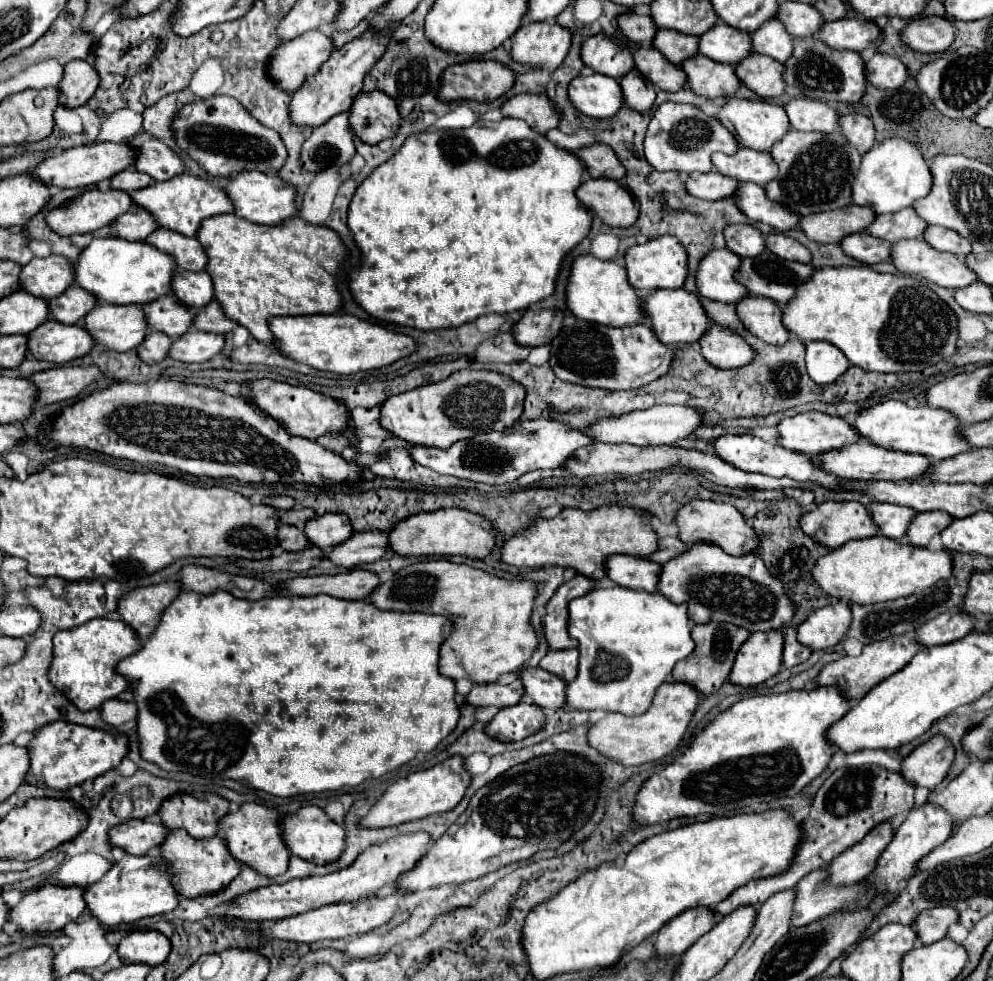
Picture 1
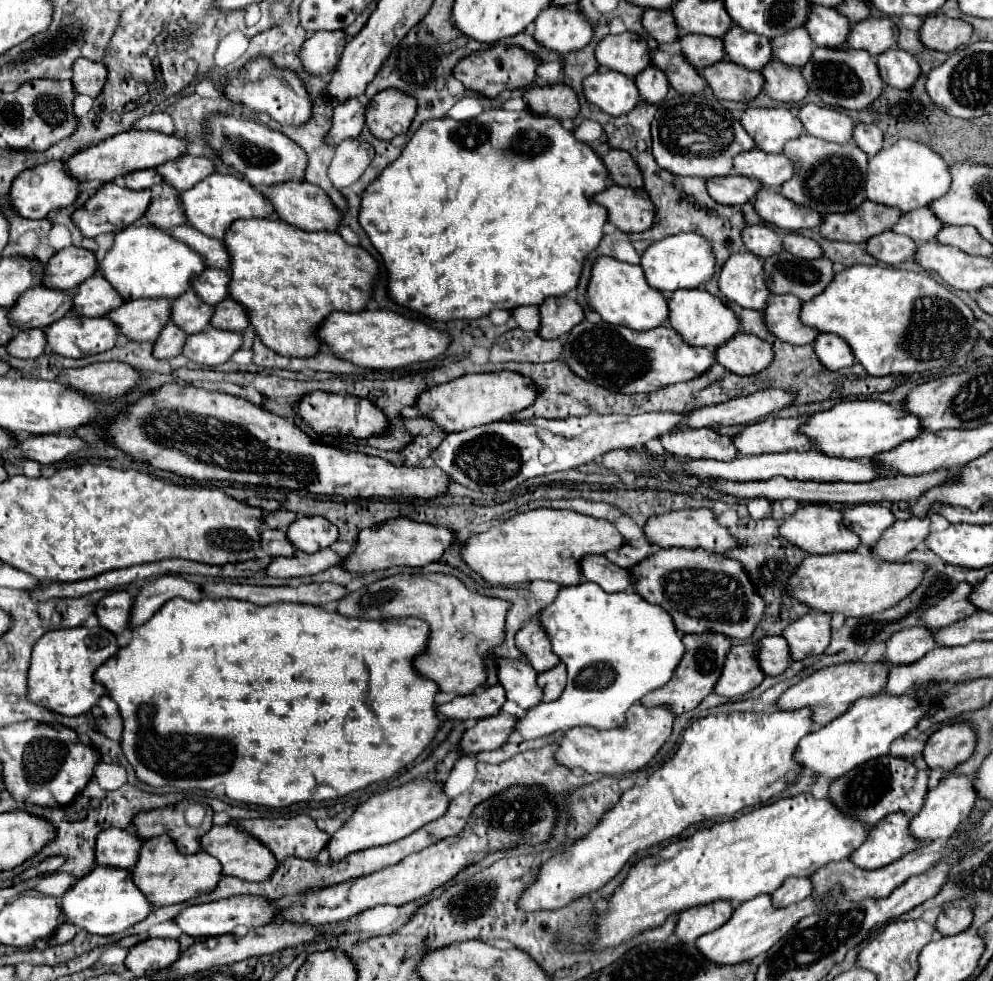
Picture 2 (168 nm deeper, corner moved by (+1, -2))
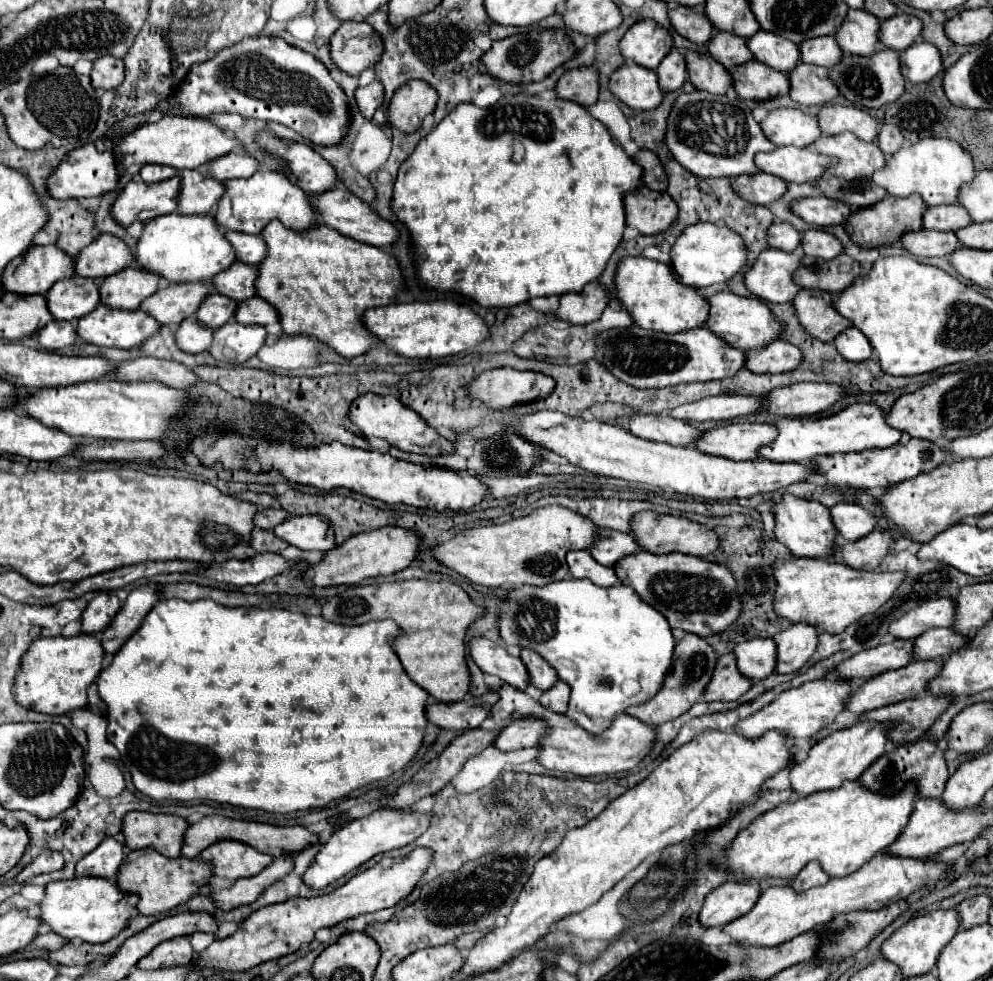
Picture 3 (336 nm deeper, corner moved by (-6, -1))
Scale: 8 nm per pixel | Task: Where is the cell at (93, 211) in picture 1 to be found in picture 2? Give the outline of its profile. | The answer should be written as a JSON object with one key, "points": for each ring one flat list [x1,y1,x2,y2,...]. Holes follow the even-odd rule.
{"points":[[106,183,90,201,88,207,82,207,74,213,74,223,82,229,86,237,96,237,100,233,110,233,110,231,122,231,134,221,142,219,146,215,146,209,150,205,152,193,148,191,132,191,126,187,118,187,114,183]]}

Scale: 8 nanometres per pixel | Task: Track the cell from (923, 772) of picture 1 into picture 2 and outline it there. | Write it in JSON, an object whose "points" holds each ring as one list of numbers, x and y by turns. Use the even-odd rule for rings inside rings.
{"points":[[950,723,950,725,940,727,928,739,926,749,924,749,924,759,926,759,930,769,942,767,944,771,952,771,958,763,966,761,974,753,974,747,976,747,976,729,974,729,974,725,972,723]]}

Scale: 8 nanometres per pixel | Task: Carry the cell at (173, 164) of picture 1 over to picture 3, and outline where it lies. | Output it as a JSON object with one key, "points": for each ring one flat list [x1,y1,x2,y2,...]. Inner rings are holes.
{"points":[[229,152,221,158,211,160,207,166,203,166,205,176,211,176,213,180,219,180,219,182,229,178,249,178,255,174,255,170,259,170,257,160,237,152]]}

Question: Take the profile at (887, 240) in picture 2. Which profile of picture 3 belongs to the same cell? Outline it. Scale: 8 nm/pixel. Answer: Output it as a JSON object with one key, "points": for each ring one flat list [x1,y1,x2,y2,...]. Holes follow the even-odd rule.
{"points":[[917,230,917,232,905,232,901,236,901,246,923,258,931,256,949,256,957,250,959,240,953,232,937,232,937,230]]}

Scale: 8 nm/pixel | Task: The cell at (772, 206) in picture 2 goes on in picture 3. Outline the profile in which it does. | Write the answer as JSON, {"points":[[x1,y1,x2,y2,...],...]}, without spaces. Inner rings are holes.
{"points":[[823,196,799,198,789,208,795,216,801,216,807,224,817,226,817,228,843,224,843,220,851,214,851,208,847,208,847,204,839,204,839,202,827,200]]}

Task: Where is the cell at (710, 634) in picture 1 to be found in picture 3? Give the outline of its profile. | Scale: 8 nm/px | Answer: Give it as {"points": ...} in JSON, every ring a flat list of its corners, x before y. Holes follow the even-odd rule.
{"points":[[687,634,677,646,675,646,675,656,673,656,673,666,671,666,671,672,667,674,667,680,663,684,663,688,659,690,659,694,645,702,645,704,639,704,635,708,627,708,627,714,643,720,645,724,655,724,655,726,661,726,677,716,681,716,683,712,687,712,695,702,699,702,705,694,705,688,707,684,711,682,711,676,713,676,713,670,715,670,715,664,717,664,717,654,713,650,711,644,707,644,707,640,703,640,701,636,693,636,693,634]]}

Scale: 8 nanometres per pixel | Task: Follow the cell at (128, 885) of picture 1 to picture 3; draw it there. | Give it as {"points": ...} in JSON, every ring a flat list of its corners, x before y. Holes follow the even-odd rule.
{"points":[[85,876,73,880,59,880,47,884,47,894,41,902,39,918,59,936,73,940,81,938,91,944,107,942,127,928,131,914,139,902,137,894,125,894,117,882,103,880,99,876]]}

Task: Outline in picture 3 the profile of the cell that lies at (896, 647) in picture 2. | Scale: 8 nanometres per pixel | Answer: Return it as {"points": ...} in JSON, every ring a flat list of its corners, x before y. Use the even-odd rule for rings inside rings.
{"points":[[893,640,889,644,881,644,871,650,863,650,845,662,841,662,835,670,849,680,871,678,883,674,887,670,903,668,913,662,913,640]]}

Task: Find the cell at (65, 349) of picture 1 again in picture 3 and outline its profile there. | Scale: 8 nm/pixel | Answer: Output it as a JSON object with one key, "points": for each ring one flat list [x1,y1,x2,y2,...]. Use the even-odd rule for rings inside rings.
{"points":[[99,304,93,312,79,318,75,332,83,344,95,344,105,348,133,348,143,344,159,330,159,324,151,316,143,316,139,310,113,310]]}

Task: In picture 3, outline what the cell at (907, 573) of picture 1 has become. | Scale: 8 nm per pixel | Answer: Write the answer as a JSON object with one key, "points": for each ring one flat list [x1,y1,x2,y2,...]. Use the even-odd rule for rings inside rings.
{"points":[[793,558,775,562,775,612,791,622,807,622,825,632,839,634,861,616,873,614,891,600,895,590,907,578,907,572,881,572,881,570,855,570,847,564,831,562,825,558]]}

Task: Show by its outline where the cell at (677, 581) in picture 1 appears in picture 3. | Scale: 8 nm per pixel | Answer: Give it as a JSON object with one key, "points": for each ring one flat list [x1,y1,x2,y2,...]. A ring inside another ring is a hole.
{"points":[[637,552,615,564,615,572,625,586,631,586,647,604,657,608,671,628,681,628,697,636,713,636,725,632,727,626,741,616,741,596,737,592,737,580,725,564,701,560,697,556,671,552,649,554]]}

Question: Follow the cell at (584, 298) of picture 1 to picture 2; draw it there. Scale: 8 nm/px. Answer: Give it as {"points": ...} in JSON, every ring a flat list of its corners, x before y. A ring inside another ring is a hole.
{"points":[[598,257,592,267,592,279,588,285,588,303,600,313,600,317,612,325,624,325,636,331,648,331,662,327,668,319,668,299,662,291,648,285,640,265,622,263,614,257]]}

